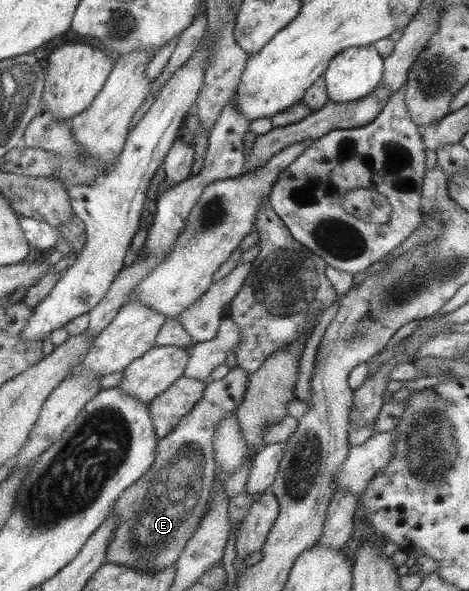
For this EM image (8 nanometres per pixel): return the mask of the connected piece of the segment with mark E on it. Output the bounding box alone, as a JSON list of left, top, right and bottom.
[105,366,247,573]

